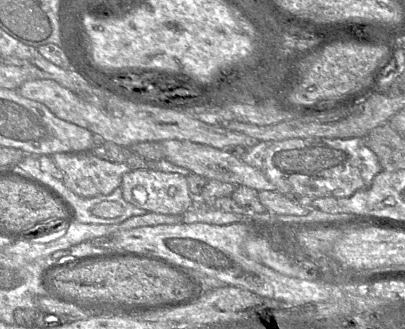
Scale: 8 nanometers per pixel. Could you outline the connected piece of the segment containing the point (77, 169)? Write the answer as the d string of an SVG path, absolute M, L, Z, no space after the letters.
M92 151L60 152L53 154L51 158L62 171L62 181L66 187L84 198L111 194L121 185L123 175L131 171L128 165L100 159Z

